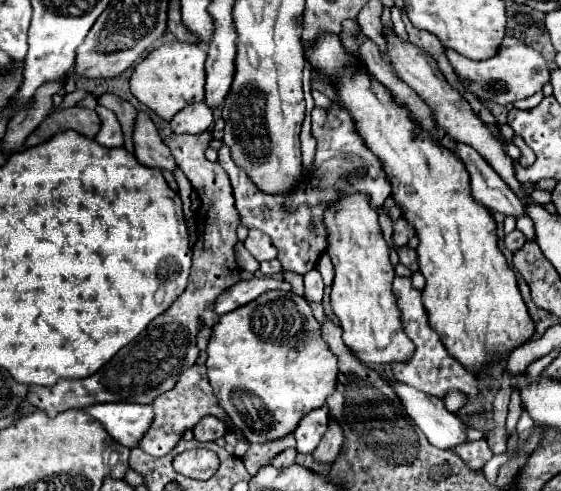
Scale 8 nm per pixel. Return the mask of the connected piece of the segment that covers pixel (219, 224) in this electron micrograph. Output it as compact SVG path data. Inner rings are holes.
M206 130L202 134L170 134L164 138L164 144L170 148L178 168L192 182L194 190L200 198L200 208L196 212L198 240L194 244L194 260L190 282L186 290L176 298L172 308L160 314L156 320L148 324L148 328L124 346L110 364L102 366L94 376L84 380L60 380L52 388L30 386L27 399L36 408L44 410L48 416L58 416L70 408L86 408L102 402L136 402L136 404L152 404L156 396L174 388L180 374L188 370L198 358L196 334L204 326L214 326L220 316L214 312L216 298L234 286L240 280L240 268L234 256L236 244L236 228L240 224L240 214L234 206L230 178L218 162L206 160L204 152L212 140L212 132Z

